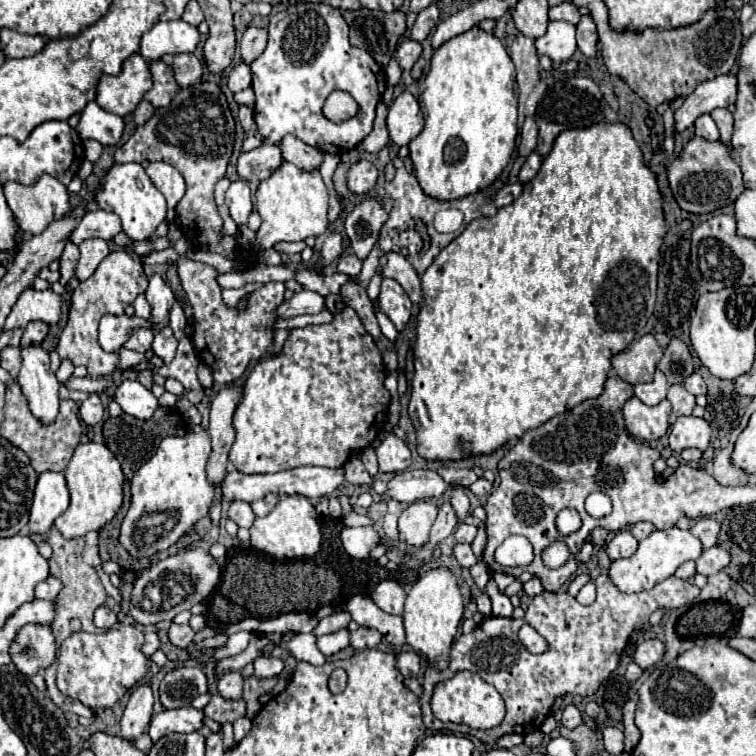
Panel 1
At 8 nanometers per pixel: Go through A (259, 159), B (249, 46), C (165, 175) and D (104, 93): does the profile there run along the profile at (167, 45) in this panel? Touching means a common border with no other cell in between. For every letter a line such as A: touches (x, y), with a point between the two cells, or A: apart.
A: apart
B: apart
C: apart
D: touches (143, 57)

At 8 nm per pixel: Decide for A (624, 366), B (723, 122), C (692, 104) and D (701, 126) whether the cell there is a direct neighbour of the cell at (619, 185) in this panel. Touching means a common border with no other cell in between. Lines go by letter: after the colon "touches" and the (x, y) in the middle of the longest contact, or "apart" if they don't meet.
A: touches (620, 351)
B: apart
C: apart
D: apart

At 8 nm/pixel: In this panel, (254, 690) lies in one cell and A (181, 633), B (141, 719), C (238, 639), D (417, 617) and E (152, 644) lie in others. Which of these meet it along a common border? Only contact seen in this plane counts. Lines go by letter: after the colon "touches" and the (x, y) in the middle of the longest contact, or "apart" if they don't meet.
A: apart
B: apart
C: apart
D: apart
E: apart

